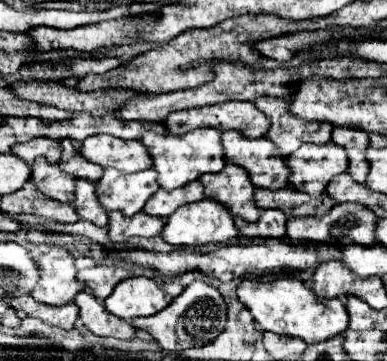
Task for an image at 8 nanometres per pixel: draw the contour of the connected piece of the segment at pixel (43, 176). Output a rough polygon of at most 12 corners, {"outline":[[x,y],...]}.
{"outline":[[38,157],[30,181],[40,193],[72,203],[74,181]]}

